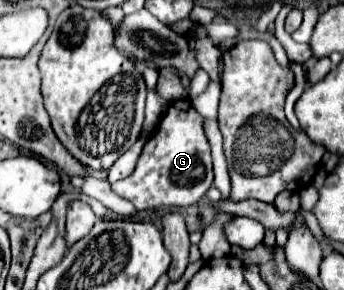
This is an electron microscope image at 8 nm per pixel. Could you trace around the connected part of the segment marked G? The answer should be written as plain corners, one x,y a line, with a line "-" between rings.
171,102
167,114
159,124
159,132
155,132
153,138
147,140
135,172
129,178
111,184
111,190
117,196
129,200
137,210
149,210
159,206
181,208
199,202
213,184
209,142
201,122
203,116
195,112
195,108
187,102
175,102
175,106

